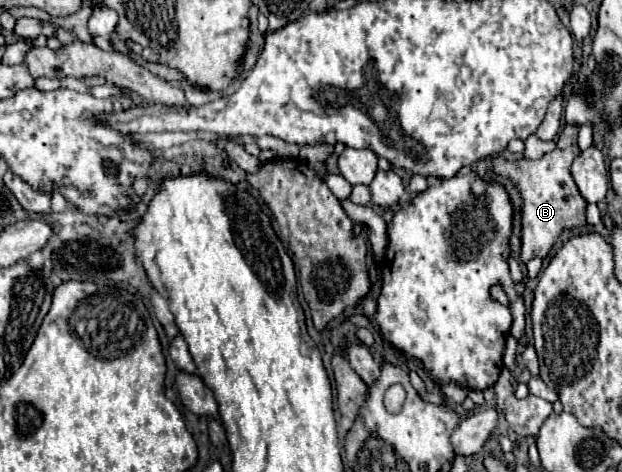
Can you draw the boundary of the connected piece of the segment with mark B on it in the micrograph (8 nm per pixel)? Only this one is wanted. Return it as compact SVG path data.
M565 125L557 149L553 153L543 155L541 159L519 159L519 161L507 161L503 157L493 157L493 169L497 175L511 181L519 195L521 195L521 261L527 263L533 257L547 257L553 249L555 241L565 229L583 227L587 201L577 193L577 185L573 185L573 175L569 173L569 165L579 153L577 147L577 131L579 127Z

